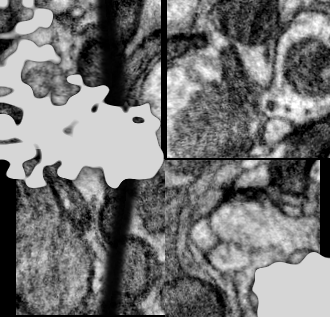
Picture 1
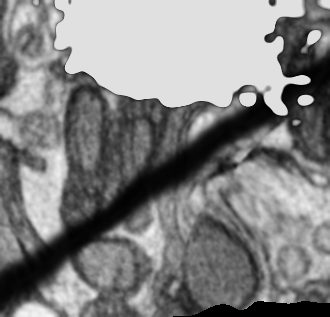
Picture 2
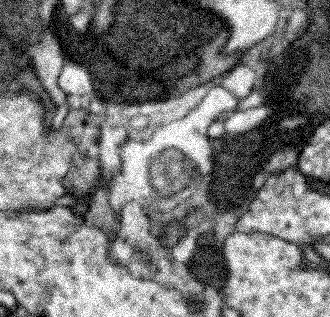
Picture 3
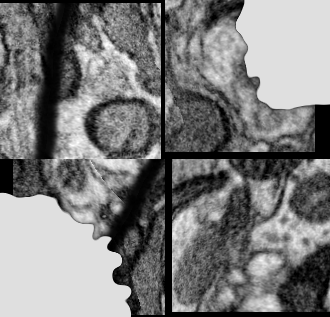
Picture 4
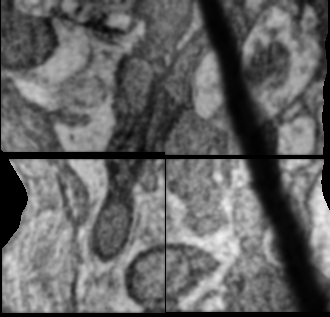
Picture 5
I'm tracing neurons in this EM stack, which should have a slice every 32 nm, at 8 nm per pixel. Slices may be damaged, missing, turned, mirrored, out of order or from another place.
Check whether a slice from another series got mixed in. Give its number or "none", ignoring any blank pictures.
3

